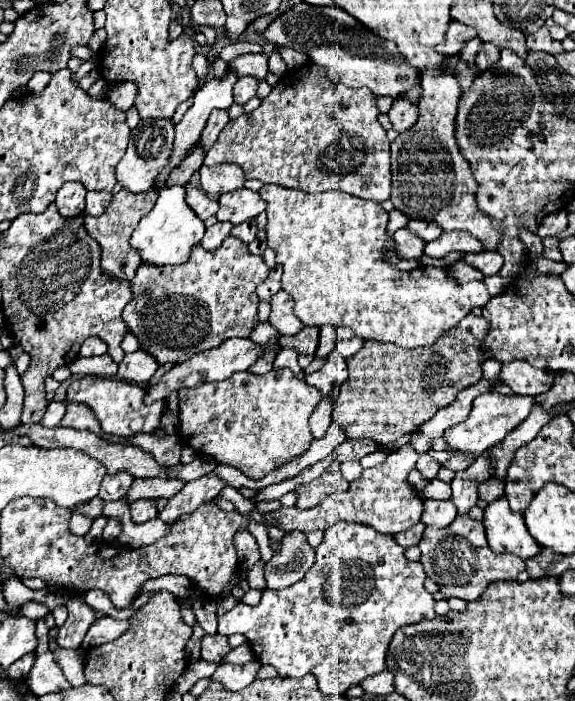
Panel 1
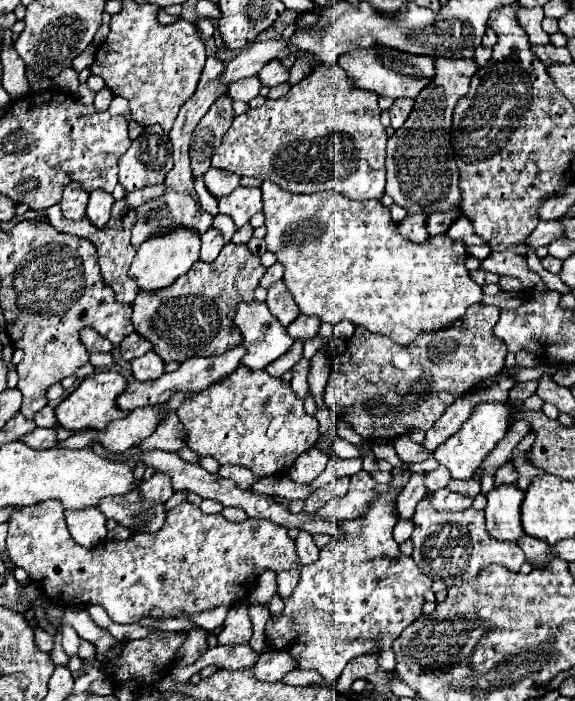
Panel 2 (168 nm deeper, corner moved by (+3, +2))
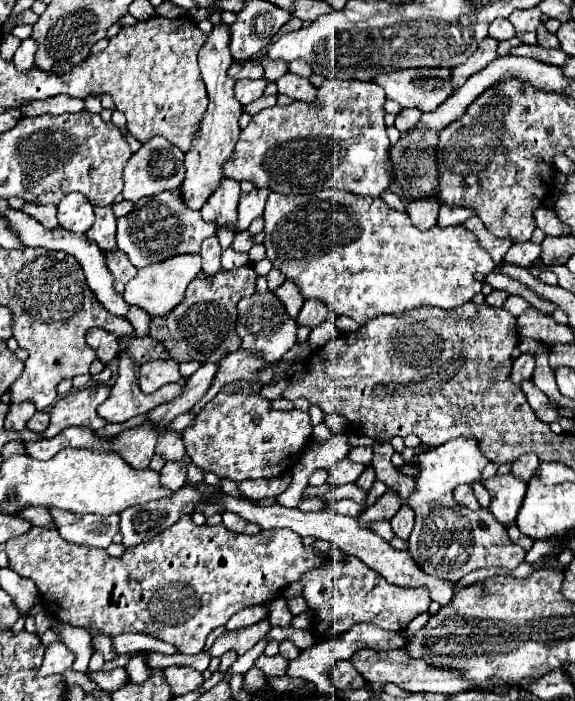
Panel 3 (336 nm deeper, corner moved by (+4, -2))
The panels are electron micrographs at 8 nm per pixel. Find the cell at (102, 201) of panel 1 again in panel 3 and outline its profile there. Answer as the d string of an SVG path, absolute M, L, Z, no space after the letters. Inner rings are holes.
M95 206L95 222L85 236L101 246L101 250L113 250L115 244L115 214L111 206Z

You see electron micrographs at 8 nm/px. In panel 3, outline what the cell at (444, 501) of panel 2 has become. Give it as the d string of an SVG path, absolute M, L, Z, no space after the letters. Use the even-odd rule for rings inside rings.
M461 484L461 486L457 486L457 488L453 490L453 498L455 498L461 506L467 506L469 510L479 510L479 508L481 508L479 502L475 500L475 496L473 496L471 484Z

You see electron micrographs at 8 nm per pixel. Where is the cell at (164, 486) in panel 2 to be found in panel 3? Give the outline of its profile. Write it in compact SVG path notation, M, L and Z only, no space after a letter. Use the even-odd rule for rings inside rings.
M185 458L181 462L165 462L165 466L161 470L161 484L163 484L163 488L169 488L173 492L179 490L179 488L183 488L185 486L185 480L187 480L185 466L189 462L191 462L189 458Z

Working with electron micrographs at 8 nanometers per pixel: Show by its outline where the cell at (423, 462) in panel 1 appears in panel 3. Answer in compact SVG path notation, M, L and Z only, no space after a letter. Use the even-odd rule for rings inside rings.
M403 504L401 506L401 510L393 516L393 520L391 520L391 526L393 526L393 532L399 536L399 538L403 538L403 540L407 540L409 538L409 534L411 534L411 530L413 530L413 516L415 512L409 508L409 504Z

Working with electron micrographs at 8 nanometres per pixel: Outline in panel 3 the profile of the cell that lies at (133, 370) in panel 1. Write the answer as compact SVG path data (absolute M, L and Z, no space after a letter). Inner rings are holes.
M149 360L139 368L139 386L143 392L155 392L169 382L183 382L179 364L173 360Z

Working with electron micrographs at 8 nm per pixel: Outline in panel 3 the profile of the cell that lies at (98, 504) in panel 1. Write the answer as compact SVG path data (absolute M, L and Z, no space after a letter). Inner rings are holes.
M183 486L173 496L145 502L123 510L121 516L121 534L125 546L135 546L149 540L151 536L167 530L179 520L181 514L193 514L195 504L203 502L191 486Z

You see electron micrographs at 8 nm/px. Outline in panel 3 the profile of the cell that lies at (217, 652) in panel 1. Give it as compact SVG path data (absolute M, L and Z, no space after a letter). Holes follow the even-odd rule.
M261 654L255 660L255 668L259 668L265 676L283 676L283 670L287 668L287 660L283 656L271 656L267 658L265 654Z

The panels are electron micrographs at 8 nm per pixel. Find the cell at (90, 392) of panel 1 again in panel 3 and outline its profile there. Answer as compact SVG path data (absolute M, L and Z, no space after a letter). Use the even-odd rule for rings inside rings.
M95 384L83 390L75 390L63 398L59 398L51 408L51 424L43 432L43 438L53 438L61 434L67 426L89 426L93 430L101 430L107 426L103 418L97 416L97 406L105 402L111 394L109 384Z

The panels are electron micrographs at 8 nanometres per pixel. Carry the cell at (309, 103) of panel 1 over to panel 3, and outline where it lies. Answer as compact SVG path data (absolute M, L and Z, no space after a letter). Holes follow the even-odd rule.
M325 80L323 86L317 88L317 96L313 102L301 102L301 100L295 100L291 102L289 106L271 106L271 108L265 108L261 110L259 114L255 114L249 122L247 128L241 130L239 134L239 140L235 144L235 150L233 150L233 156L223 162L223 174L227 178L233 178L233 180L249 180L253 182L257 188L269 188L273 192L279 192L279 194L313 194L313 192L319 192L319 190L325 190L325 188L339 188L339 190L345 190L345 192L351 192L351 194L357 194L357 196L363 196L363 198L379 198L381 192L391 184L391 176L389 176L389 170L387 170L387 150L391 146L389 138L387 138L387 132L385 132L385 122L383 122L383 116L385 116L385 110L383 110L383 104L385 104L385 92L379 84L375 82L361 82L361 80Z

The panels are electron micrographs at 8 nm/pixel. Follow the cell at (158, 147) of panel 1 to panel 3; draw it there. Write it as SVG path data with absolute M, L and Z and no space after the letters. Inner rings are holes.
M155 136L151 138L151 142L145 142L125 164L123 170L123 198L125 200L133 200L137 202L143 196L151 196L151 194L159 194L163 190L173 190L177 186L181 186L185 178L185 168L183 168L183 152L175 146L171 146L165 138Z

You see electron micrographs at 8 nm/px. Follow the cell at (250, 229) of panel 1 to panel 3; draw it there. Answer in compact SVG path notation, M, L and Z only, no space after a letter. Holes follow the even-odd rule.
M235 232L233 250L237 250L237 252L249 252L251 246L253 246L253 234L251 232Z

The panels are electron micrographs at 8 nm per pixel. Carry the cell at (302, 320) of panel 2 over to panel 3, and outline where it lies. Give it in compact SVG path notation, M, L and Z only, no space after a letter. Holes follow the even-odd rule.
M305 300L303 308L301 308L299 316L297 316L297 324L315 328L315 326L323 324L329 316L331 316L331 310L327 310L327 306L323 306L321 302L307 302Z

